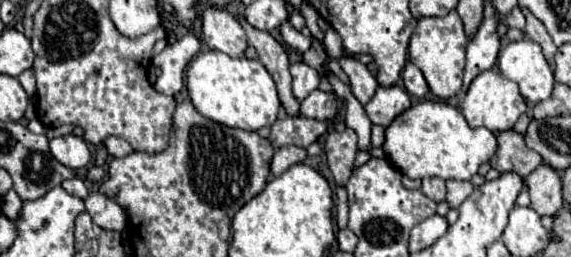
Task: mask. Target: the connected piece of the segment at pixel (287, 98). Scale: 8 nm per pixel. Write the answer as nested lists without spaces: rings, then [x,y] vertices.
[[[242,20],[242,26],[244,26],[246,34],[248,34],[248,42],[256,48],[256,52],[260,56],[260,62],[264,64],[264,68],[274,78],[280,102],[284,104],[286,112],[288,114],[300,114],[298,112],[300,104],[296,102],[296,98],[292,98],[292,90],[290,90],[292,76],[288,74],[290,64],[288,64],[288,56],[286,56],[284,48],[268,32],[258,30],[258,28],[250,26],[250,24],[246,24],[244,20]]]

